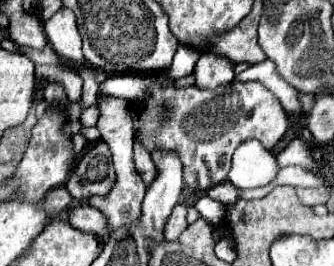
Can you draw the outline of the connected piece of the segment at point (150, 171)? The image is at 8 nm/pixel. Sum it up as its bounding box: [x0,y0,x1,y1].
[134,142,156,186]

